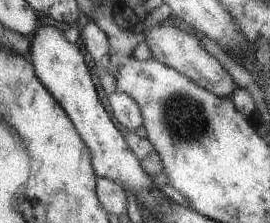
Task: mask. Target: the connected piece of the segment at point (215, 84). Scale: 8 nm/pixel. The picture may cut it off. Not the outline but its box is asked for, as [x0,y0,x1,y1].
[145,23,237,98]

